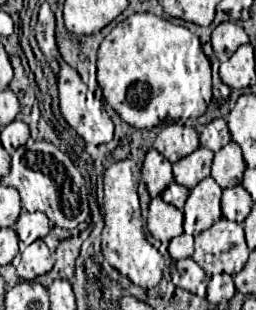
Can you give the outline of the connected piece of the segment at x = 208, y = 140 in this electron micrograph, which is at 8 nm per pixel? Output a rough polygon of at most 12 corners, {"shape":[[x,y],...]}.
{"shape":[[226,120],[208,122],[200,146],[218,152],[230,142]]}

